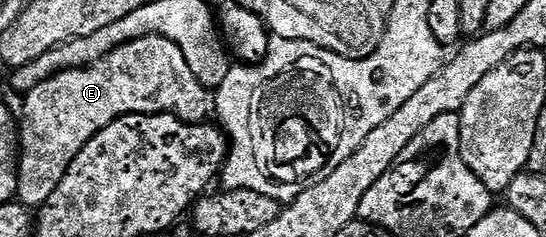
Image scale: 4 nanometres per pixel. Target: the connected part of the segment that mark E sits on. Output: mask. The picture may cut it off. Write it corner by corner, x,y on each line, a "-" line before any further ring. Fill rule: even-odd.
150,35
142,39
128,41
110,51
93,65
81,69
64,69
53,77
47,77
38,87
23,94
24,106
18,109
18,168
16,171
16,197
25,207
39,207
54,195
62,175
74,163
78,151
119,117
129,117
131,113
171,113
185,123
200,123
210,113
210,93
190,71
186,55
166,37

